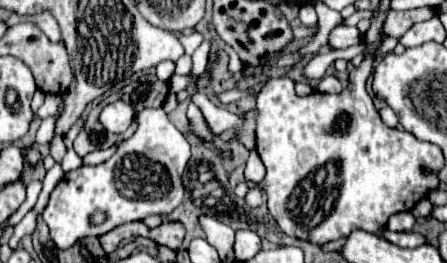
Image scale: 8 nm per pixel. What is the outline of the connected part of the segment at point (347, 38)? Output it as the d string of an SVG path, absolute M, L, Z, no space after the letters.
M338 25L338 27L330 33L330 47L332 47L332 49L346 49L346 47L350 47L350 45L360 45L362 39L364 39L364 35L358 31L358 27Z

